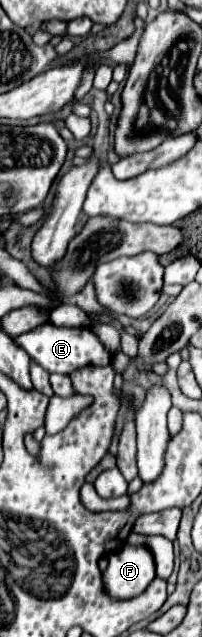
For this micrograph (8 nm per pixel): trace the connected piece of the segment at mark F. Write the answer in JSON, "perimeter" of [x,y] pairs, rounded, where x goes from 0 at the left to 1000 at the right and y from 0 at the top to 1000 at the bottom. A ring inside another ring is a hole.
{"perimeter":[[[619,856],[540,871],[540,890],[510,900],[520,925],[569,940],[649,940],[728,925],[767,909],[757,868],[708,856]]]}

